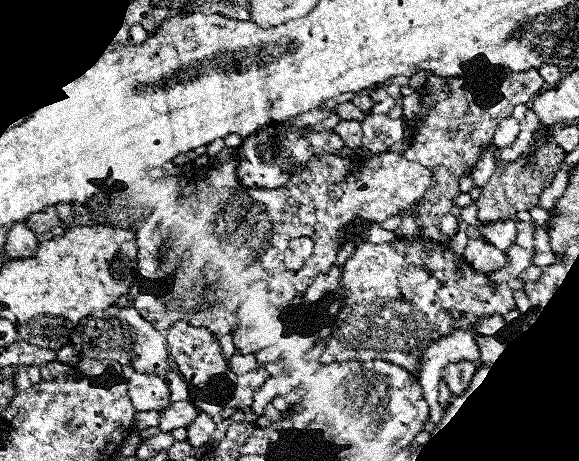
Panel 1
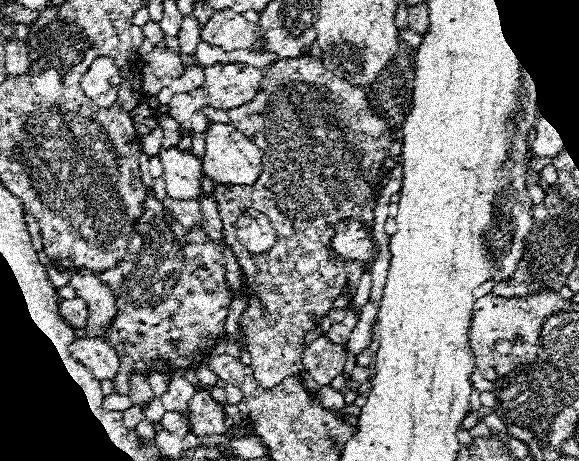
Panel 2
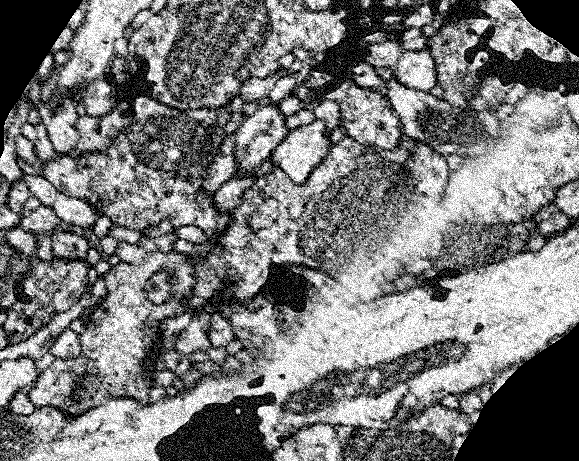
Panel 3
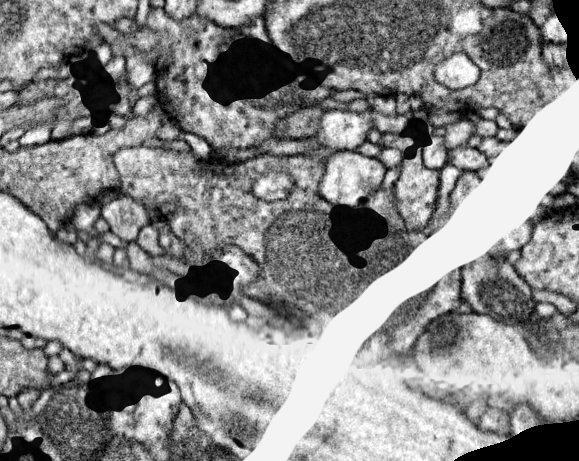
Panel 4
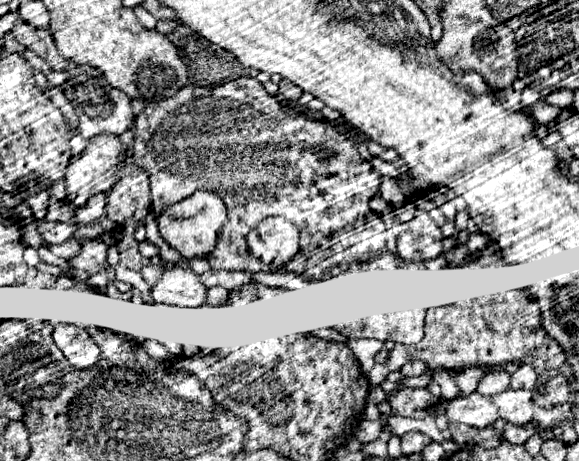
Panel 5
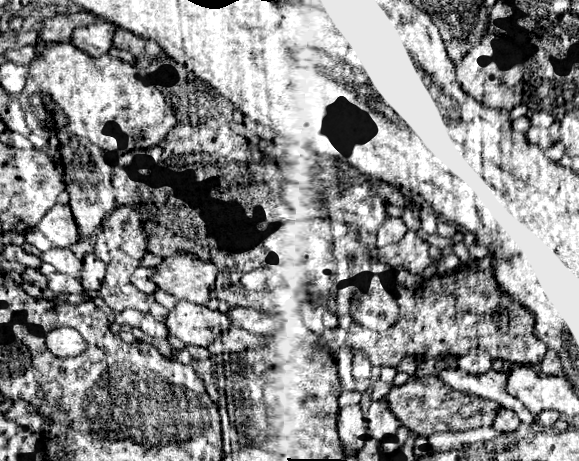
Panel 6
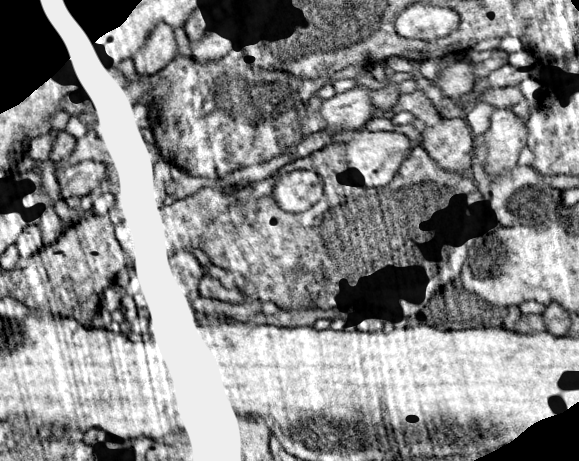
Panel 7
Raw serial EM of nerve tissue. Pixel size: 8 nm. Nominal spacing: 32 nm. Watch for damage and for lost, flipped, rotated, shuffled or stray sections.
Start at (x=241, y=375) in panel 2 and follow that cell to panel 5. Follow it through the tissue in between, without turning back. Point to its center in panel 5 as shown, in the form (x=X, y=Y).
(x=489, y=322)

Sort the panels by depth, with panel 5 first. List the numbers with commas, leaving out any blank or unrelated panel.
5, 7, 2, 4, 1, 6, 3

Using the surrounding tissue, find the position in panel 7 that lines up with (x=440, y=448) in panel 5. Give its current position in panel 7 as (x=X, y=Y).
(x=35, y=157)

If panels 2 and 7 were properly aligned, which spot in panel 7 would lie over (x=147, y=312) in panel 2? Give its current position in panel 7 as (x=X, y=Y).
(x=204, y=95)

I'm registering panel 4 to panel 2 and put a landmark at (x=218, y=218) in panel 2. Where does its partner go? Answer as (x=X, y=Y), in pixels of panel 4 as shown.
(x=295, y=153)

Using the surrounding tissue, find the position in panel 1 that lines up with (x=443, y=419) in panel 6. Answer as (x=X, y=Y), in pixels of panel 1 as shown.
(x=532, y=184)

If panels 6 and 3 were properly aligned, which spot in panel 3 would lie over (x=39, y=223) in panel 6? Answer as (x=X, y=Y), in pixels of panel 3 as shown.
(x=432, y=57)

